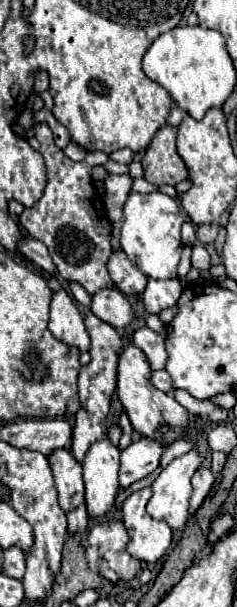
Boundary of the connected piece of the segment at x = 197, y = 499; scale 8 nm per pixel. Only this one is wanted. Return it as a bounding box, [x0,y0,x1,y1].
[189,466,215,514]

